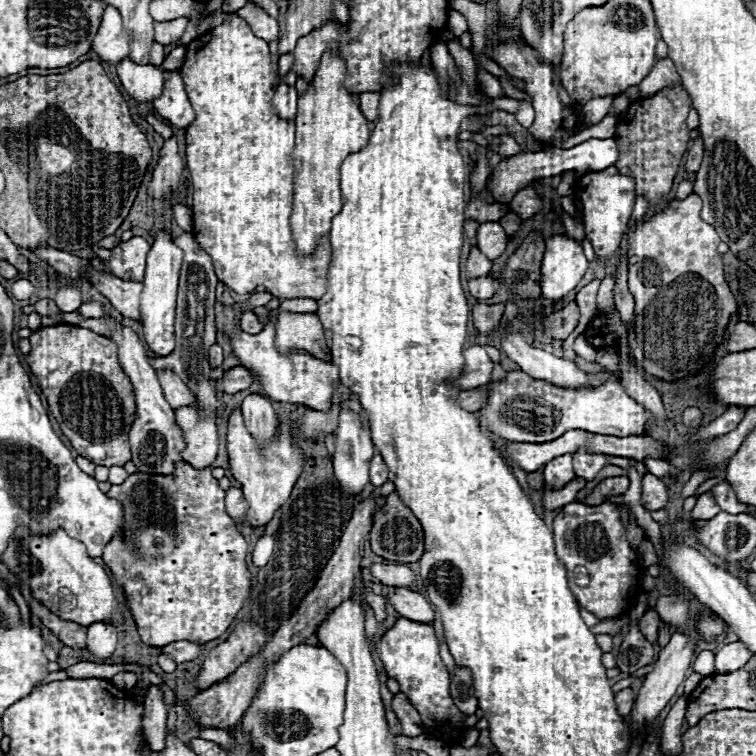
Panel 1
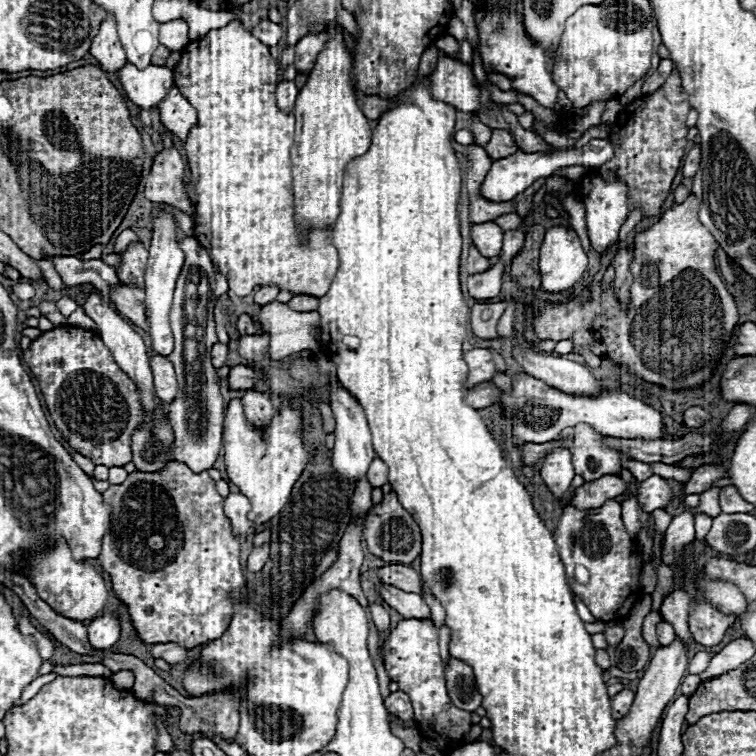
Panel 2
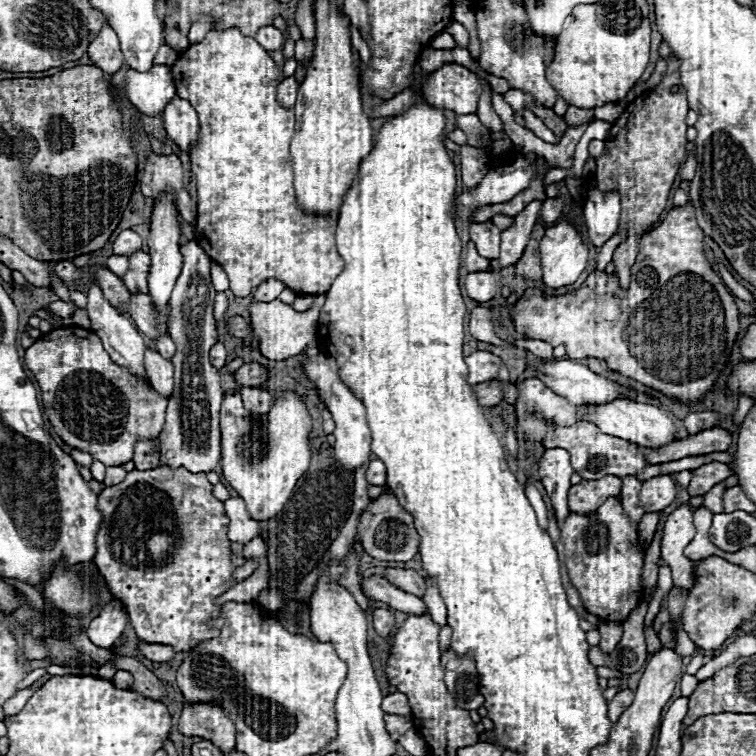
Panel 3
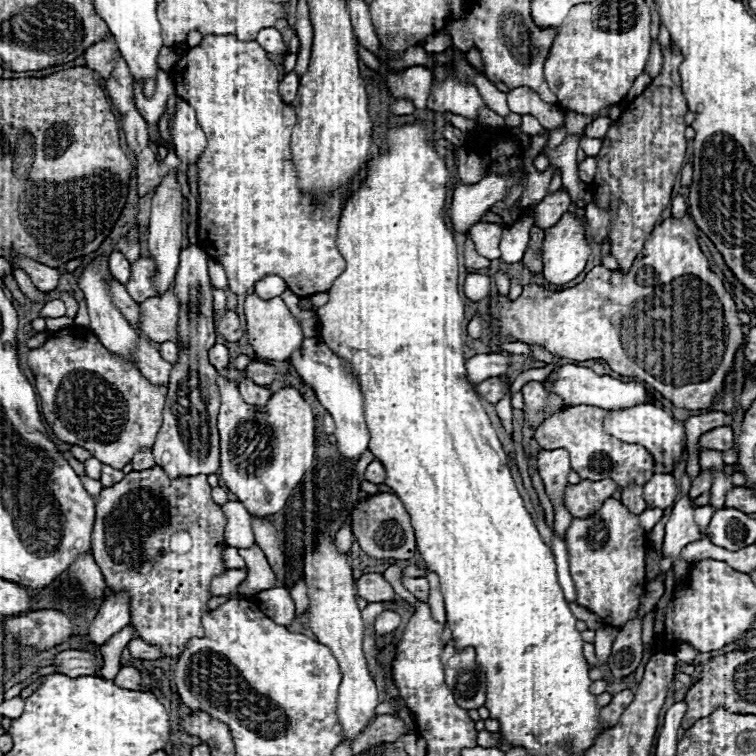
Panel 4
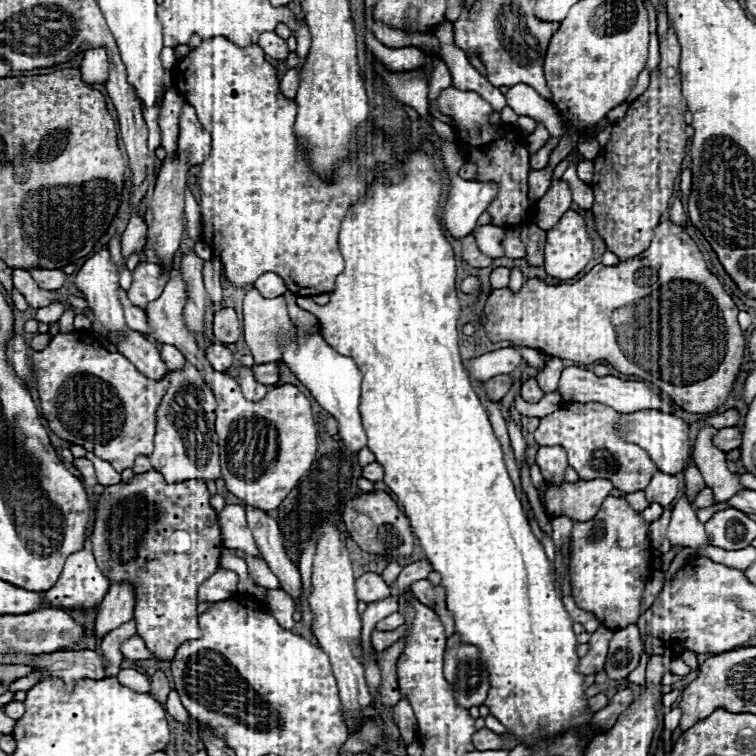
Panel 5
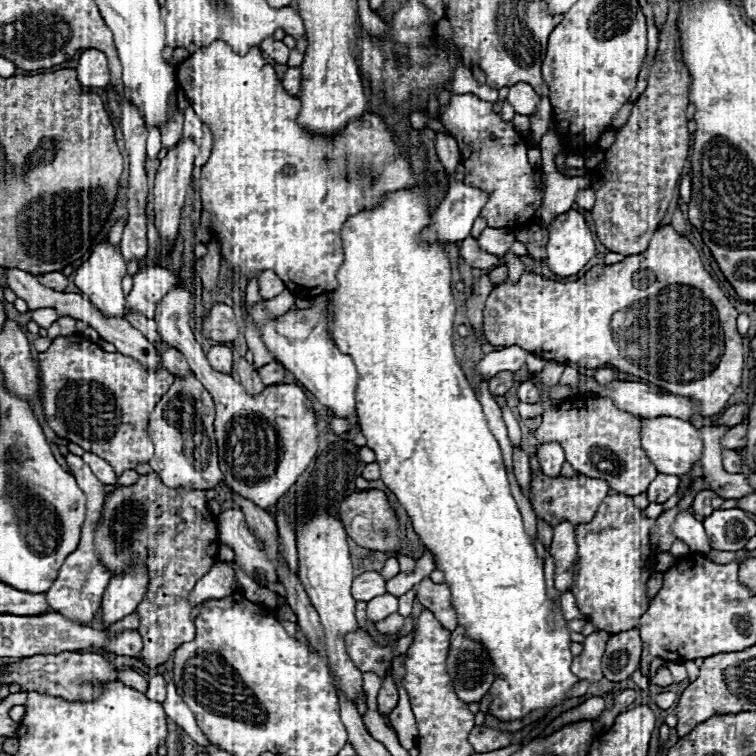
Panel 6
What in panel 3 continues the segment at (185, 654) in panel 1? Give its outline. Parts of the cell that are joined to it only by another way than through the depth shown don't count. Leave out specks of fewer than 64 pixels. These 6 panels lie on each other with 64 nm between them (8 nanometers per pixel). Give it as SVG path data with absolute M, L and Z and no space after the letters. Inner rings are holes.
M140 642L138 652L144 654L146 658L150 658L152 662L170 662L174 658L174 654L176 654L172 646L166 646L166 644L146 644L146 642Z

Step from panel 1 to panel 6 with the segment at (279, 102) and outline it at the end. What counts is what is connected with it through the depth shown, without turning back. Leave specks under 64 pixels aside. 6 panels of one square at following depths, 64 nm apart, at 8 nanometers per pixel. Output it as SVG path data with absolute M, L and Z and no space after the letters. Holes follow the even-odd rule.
M288 68L282 80L282 86L290 96L296 96L300 90L300 68Z

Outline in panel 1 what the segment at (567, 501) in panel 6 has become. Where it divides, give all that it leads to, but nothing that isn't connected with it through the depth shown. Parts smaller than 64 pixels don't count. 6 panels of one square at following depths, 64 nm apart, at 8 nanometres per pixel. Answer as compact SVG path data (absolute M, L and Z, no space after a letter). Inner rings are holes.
M628 476L606 478L606 480L602 480L602 482L594 488L592 494L588 494L588 496L586 496L584 500L580 500L580 502L588 504L588 506L598 506L598 504L602 504L606 498L610 498L610 496L620 496L620 494L624 494L624 492L628 490L628 486L630 486Z

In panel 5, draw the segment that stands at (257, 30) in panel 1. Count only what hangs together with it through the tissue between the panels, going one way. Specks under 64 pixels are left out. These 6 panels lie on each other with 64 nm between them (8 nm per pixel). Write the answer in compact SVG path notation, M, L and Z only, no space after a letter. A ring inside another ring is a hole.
M262 32L258 38L258 44L268 56L272 56L276 60L286 60L286 56L288 56L286 40L282 40L276 32Z

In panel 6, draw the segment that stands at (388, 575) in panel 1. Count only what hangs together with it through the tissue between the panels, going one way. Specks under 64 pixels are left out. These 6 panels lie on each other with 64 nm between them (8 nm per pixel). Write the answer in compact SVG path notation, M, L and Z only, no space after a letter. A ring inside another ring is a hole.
M424 578L416 586L416 598L424 608L434 612L434 616L446 630L452 632L456 628L456 614L452 610L450 590L446 584L434 584L430 578Z

